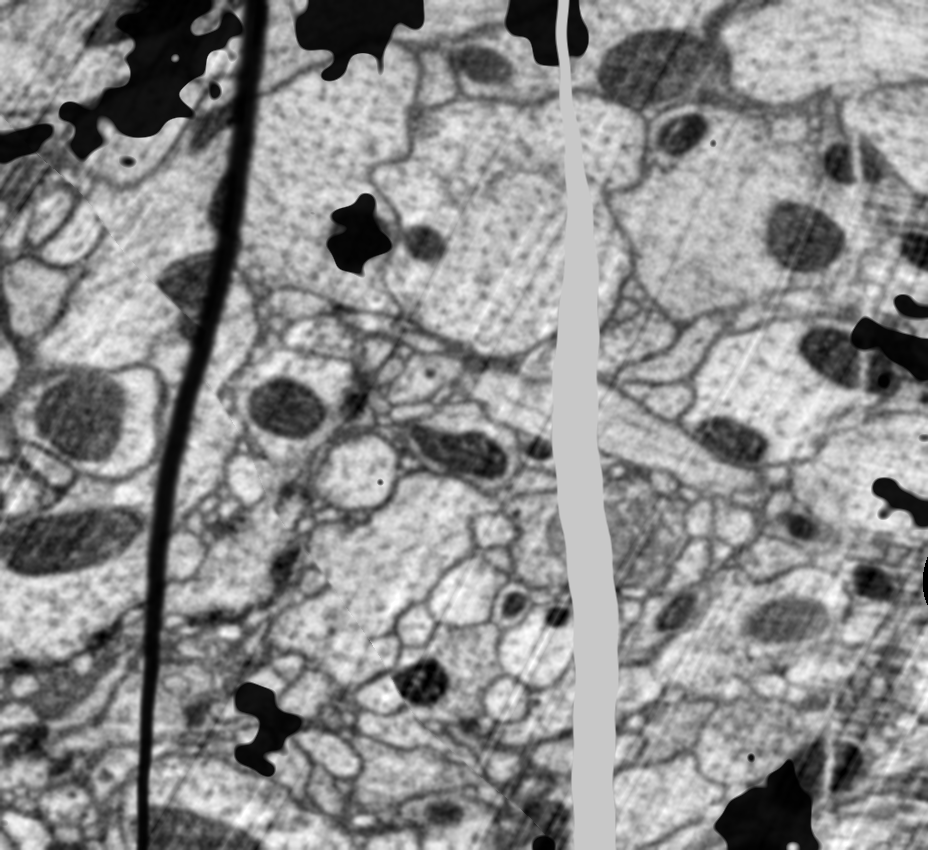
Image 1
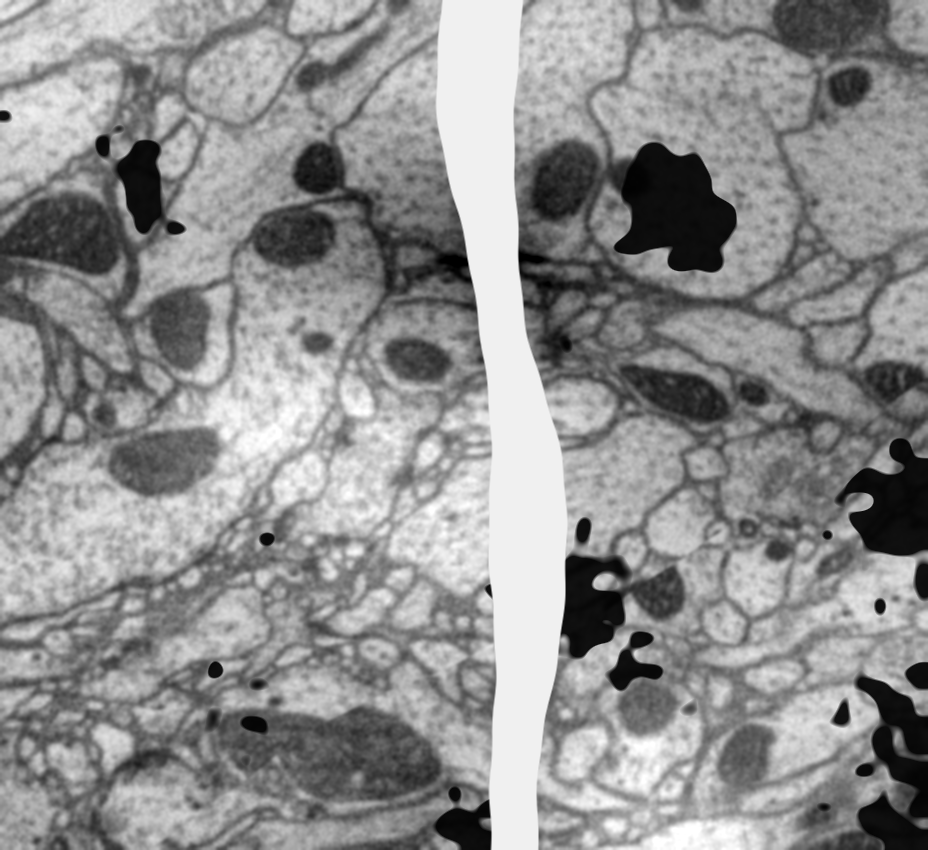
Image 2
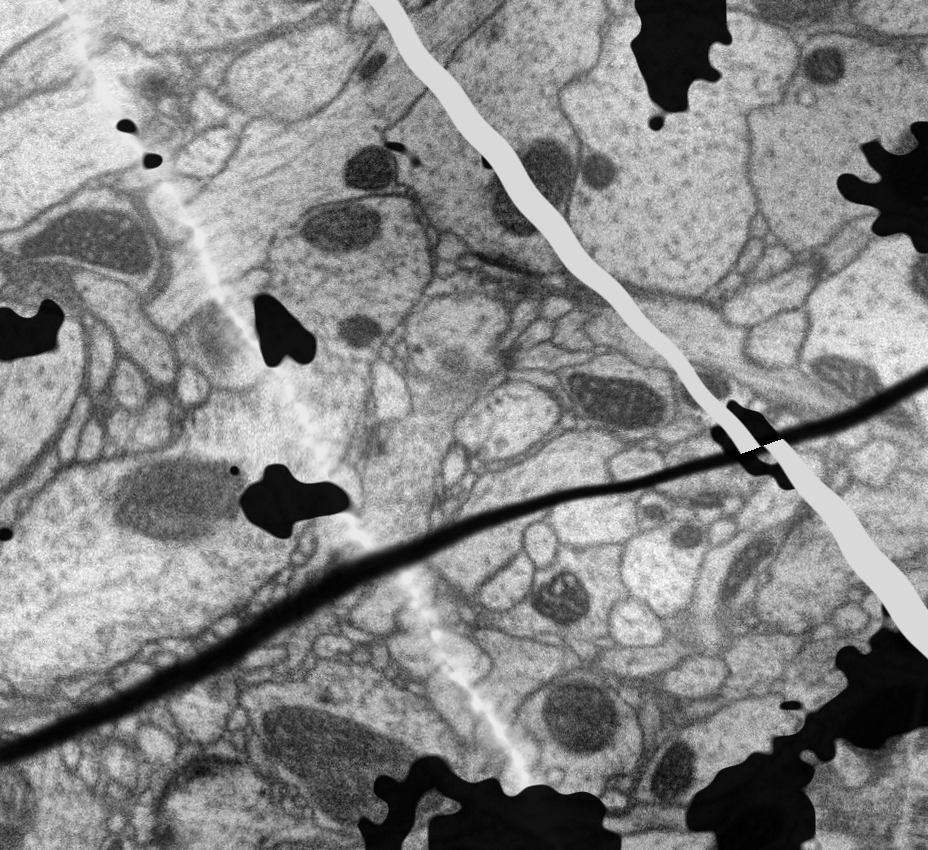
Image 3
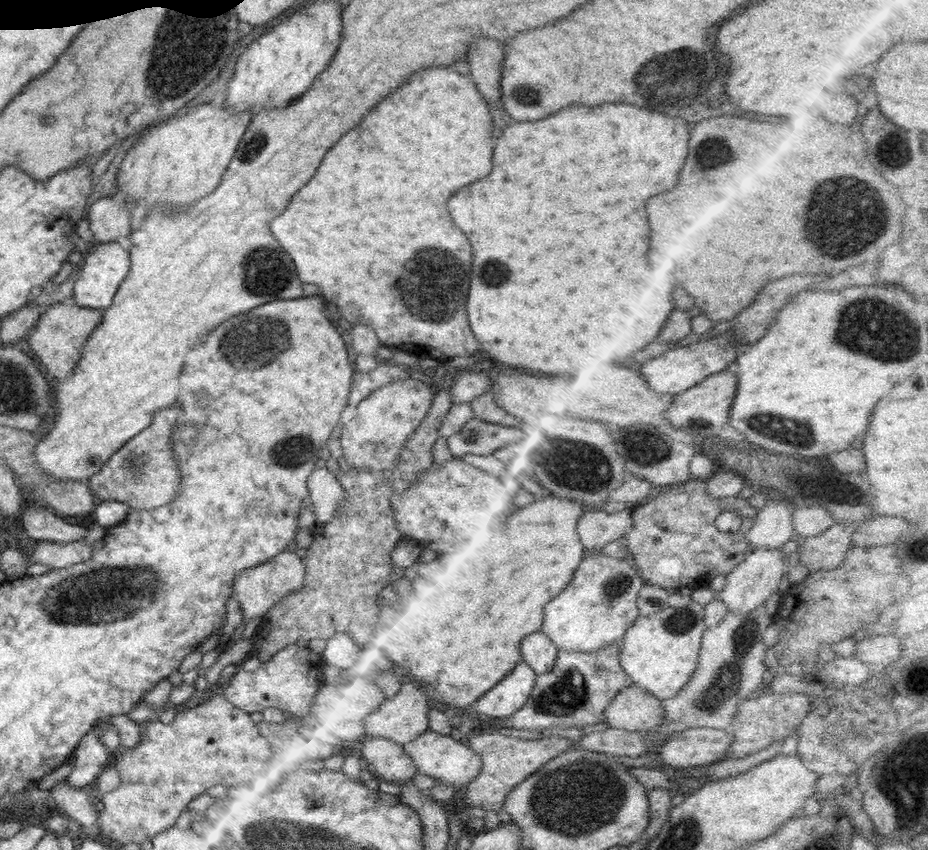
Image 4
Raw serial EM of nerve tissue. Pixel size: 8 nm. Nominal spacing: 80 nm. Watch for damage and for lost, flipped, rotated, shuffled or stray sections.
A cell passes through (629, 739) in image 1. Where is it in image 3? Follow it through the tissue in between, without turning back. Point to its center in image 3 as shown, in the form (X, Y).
(701, 677)

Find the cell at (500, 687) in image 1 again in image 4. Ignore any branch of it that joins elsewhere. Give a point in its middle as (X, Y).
(634, 710)

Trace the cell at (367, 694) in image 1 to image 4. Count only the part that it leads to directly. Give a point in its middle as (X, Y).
(510, 697)

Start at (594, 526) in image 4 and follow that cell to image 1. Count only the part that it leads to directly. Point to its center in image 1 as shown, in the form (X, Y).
(496, 530)

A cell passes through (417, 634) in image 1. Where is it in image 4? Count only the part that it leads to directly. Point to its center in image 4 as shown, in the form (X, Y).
(538, 650)

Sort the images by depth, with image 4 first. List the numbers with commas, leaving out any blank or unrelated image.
4, 3, 2, 1

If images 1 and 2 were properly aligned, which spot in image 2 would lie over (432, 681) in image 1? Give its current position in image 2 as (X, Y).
(669, 594)

